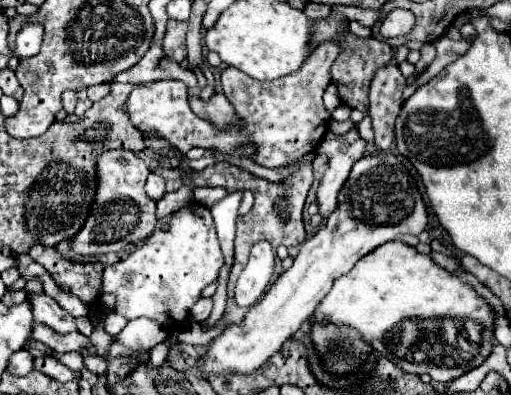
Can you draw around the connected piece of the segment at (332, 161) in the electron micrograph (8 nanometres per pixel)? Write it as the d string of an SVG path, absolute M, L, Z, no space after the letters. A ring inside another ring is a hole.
M353 126L347 134L335 136L327 132L317 148L319 154L325 154L329 158L329 168L323 174L321 186L317 190L317 204L319 204L319 214L327 218L335 208L337 208L337 194L347 180L353 164L363 158L365 154L365 140L359 136L357 128Z

